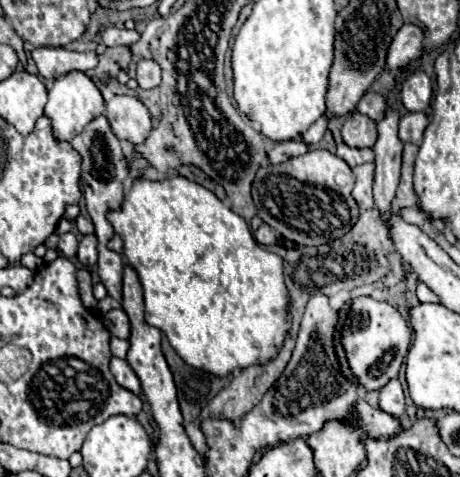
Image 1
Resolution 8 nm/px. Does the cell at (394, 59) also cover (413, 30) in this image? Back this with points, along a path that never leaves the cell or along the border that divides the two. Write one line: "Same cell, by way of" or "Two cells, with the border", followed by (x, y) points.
Same cell, by way of (399, 46)

